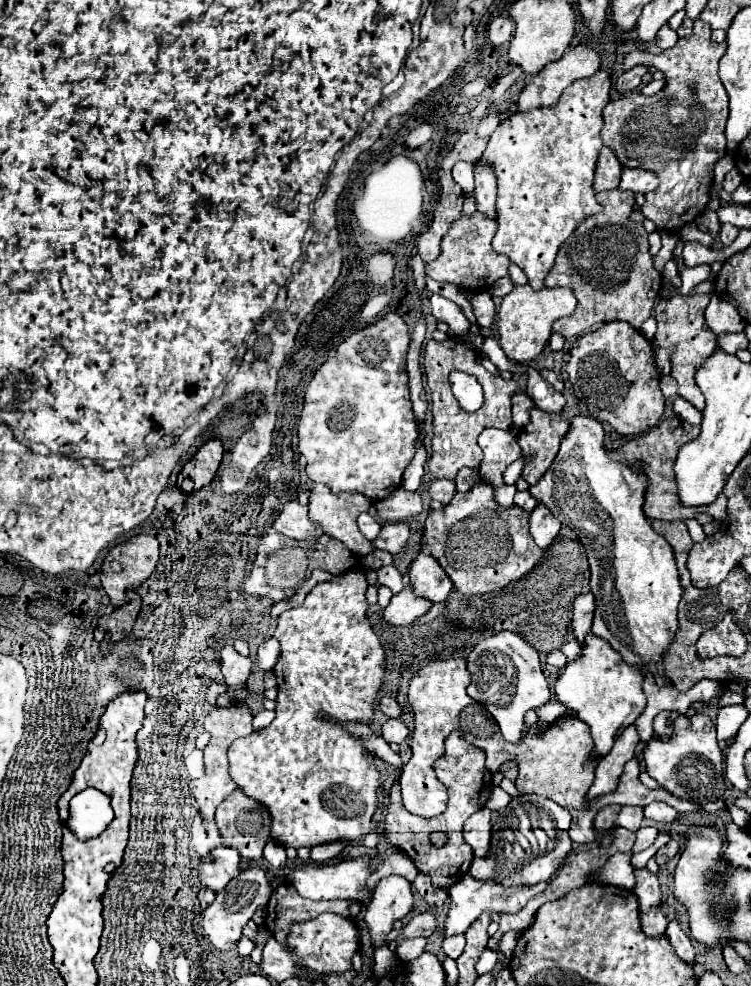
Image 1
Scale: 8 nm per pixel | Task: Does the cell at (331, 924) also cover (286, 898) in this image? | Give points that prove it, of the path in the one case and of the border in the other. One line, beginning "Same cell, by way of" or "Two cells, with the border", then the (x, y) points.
Two cells, with the border (287, 945), (291, 925), (310, 921), (328, 912), (349, 918)

